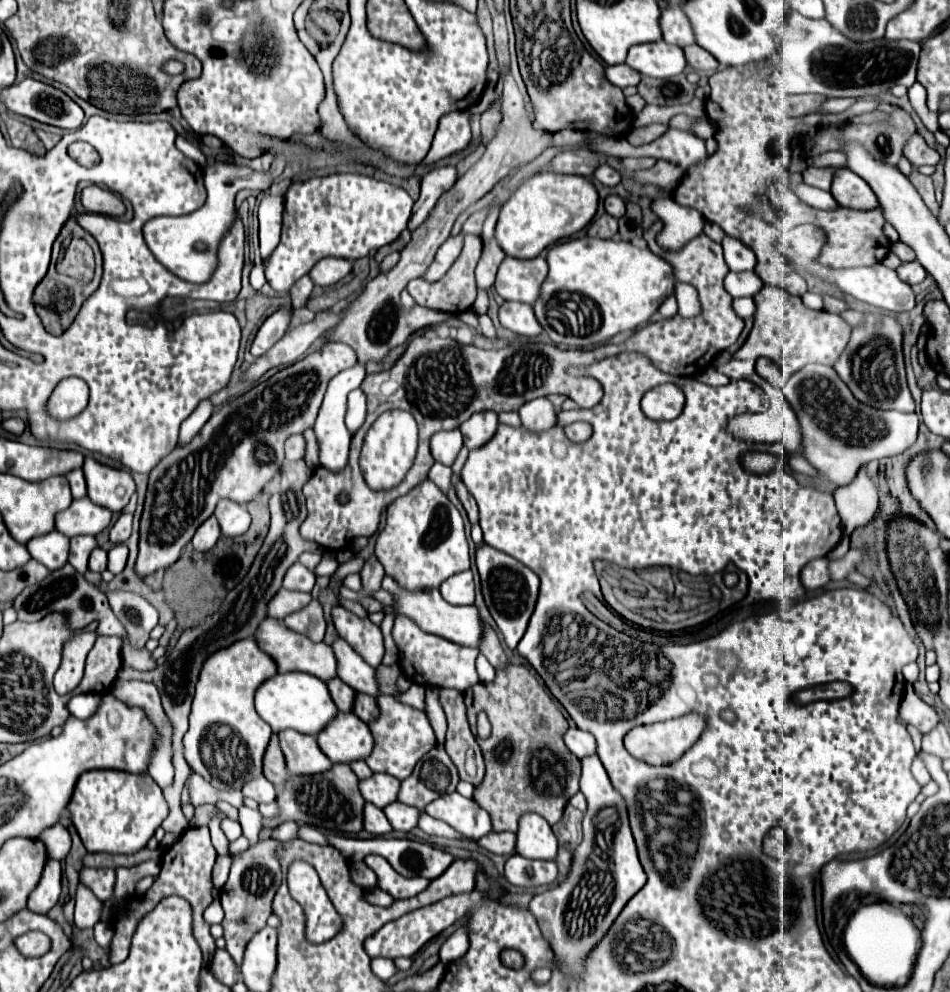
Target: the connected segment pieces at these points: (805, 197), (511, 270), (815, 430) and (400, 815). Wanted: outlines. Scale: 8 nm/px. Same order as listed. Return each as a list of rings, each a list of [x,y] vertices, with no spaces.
[[[806,183],[794,185],[794,193],[796,193],[798,197],[802,197],[802,201],[804,201],[806,205],[812,205],[812,207],[816,207],[816,209],[828,209],[828,211],[832,211],[832,209],[836,209],[836,205],[838,205],[828,191],[810,187],[810,185],[806,185]]]
[[[506,257],[498,269],[494,289],[504,301],[520,301],[534,305],[540,297],[540,287],[548,275],[548,263],[542,257],[514,259]]]
[[[806,365],[794,373],[784,391],[802,433],[802,457],[836,485],[848,485],[874,459],[906,451],[918,435],[916,413],[876,409],[858,401],[828,365]]]
[[[392,803],[384,809],[390,825],[396,829],[396,831],[412,831],[416,825],[418,825],[418,819],[420,819],[420,809],[412,807],[412,805],[406,805],[406,803]]]

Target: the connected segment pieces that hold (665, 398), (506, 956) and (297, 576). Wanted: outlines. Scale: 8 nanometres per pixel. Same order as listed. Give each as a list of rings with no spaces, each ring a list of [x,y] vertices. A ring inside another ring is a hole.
[[[664,383],[650,389],[642,397],[642,411],[646,417],[656,421],[668,421],[682,413],[684,391],[678,383]]]
[[[504,949],[500,953],[500,959],[502,959],[504,965],[508,965],[512,969],[522,969],[522,965],[524,965],[524,955],[516,949]]]
[[[294,563],[286,577],[284,577],[284,587],[290,589],[290,591],[312,591],[314,587],[314,575],[300,563]]]

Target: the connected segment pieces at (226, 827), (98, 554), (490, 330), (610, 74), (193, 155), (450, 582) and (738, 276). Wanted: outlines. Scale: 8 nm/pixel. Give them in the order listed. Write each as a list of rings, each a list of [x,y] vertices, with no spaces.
[[[222,821],[222,831],[230,841],[236,841],[242,835],[242,829],[240,829],[238,821]]]
[[[94,549],[92,551],[92,555],[90,555],[90,565],[88,565],[88,569],[90,571],[96,571],[96,573],[102,573],[104,569],[106,569],[106,563],[108,563],[108,555],[106,555],[106,551],[104,549]]]
[[[480,315],[478,321],[480,321],[480,333],[494,341],[496,339],[496,329],[494,329],[494,323],[490,321],[490,317],[488,315]]]
[[[620,63],[620,65],[612,65],[612,67],[606,67],[606,79],[610,83],[614,83],[616,87],[624,89],[628,85],[638,85],[640,83],[640,73],[632,67],[628,67],[626,63]]]
[[[177,135],[175,145],[186,157],[195,161],[202,168],[206,166],[206,157],[196,143],[190,141],[183,135]]]
[[[472,571],[456,573],[440,585],[442,597],[452,605],[474,605],[474,581]]]
[[[728,273],[726,275],[726,291],[732,297],[754,297],[764,283],[756,273]]]

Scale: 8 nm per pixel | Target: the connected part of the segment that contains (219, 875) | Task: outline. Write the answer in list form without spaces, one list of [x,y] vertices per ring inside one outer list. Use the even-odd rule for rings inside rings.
[[[218,857],[216,859],[216,865],[214,865],[214,873],[212,873],[212,879],[214,879],[214,887],[222,887],[228,879],[228,871],[230,871],[230,863],[232,863],[232,857]]]

